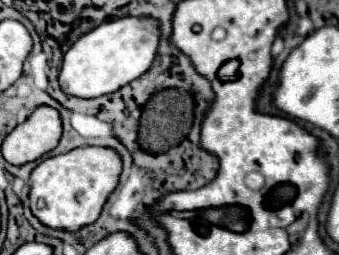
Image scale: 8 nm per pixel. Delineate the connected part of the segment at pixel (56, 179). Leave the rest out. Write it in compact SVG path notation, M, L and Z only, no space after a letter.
M79 147L63 155L41 161L29 177L29 209L39 223L59 229L77 231L97 221L107 197L117 187L121 175L121 159L113 149Z

